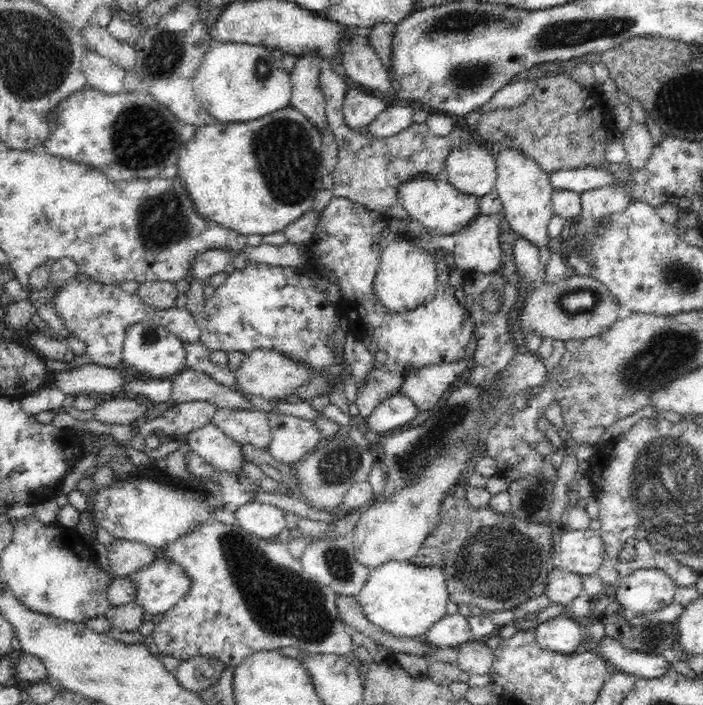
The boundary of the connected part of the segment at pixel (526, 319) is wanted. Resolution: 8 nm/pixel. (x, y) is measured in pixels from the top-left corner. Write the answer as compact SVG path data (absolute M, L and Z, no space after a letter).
M574 274L563 280L554 281L554 283L541 283L532 286L532 292L528 293L520 302L522 306L521 315L518 314L517 331L521 330L526 336L530 332L535 332L544 338L553 338L554 340L586 340L598 333L606 332L615 320L618 320L618 308L621 306L615 301L611 295L610 289L599 282L594 276Z

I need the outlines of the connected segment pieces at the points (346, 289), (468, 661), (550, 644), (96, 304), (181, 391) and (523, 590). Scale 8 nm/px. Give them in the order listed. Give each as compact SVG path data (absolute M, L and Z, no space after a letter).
M332 197L320 213L320 222L314 229L307 247L317 256L318 266L326 266L337 276L341 292L338 302L340 314L349 322L349 332L364 343L374 357L373 369L365 376L365 383L357 390L355 403L359 417L364 419L393 394L401 392L410 371L434 364L450 364L466 358L466 344L473 337L475 322L458 303L454 288L450 286L446 252L434 251L438 288L435 297L403 313L392 313L382 305L374 293L374 278L380 266L383 247L379 244L382 230L388 222L383 216L364 205L342 197Z
M470 640L458 646L457 665L470 675L488 675L493 663L493 650L481 640Z
M568 613L536 624L537 643L543 649L560 654L574 653L583 640L585 625Z
M77 273L62 288L56 290L50 304L58 311L72 336L86 344L86 356L92 358L92 363L106 367L116 367L123 360L124 335L131 324L142 321L153 322L174 333L174 336L183 343L196 342L200 336L196 317L190 314L187 308L179 309L176 306L166 310L152 308L138 295L120 289L120 285L102 284L82 273Z
M187 367L173 377L168 408L180 403L194 401L208 401L214 404L217 409L230 408L241 411L254 408L244 393L234 391L230 387L218 383L204 372L195 372Z
M461 480L450 492L444 494L439 508L439 521L425 538L419 552L410 562L414 565L430 565L442 568L446 575L449 600L457 605L467 604L484 611L503 611L524 604L529 598L545 591L550 572L559 566L552 550L556 531L549 523L530 523L510 513L498 513L492 509L474 508L466 501L466 489L470 485Z

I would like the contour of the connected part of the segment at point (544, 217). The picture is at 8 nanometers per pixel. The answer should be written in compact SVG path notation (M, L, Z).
M501 148L495 158L497 166L497 181L495 190L501 200L502 217L508 228L516 235L529 240L539 249L548 246L548 224L553 218L551 205L552 191L549 173L544 172L535 160L526 158L519 150Z

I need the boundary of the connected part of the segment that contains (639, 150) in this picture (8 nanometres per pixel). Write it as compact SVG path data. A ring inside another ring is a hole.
M632 121L628 129L623 131L625 160L631 168L642 170L648 164L648 158L652 156L654 146L646 124Z

